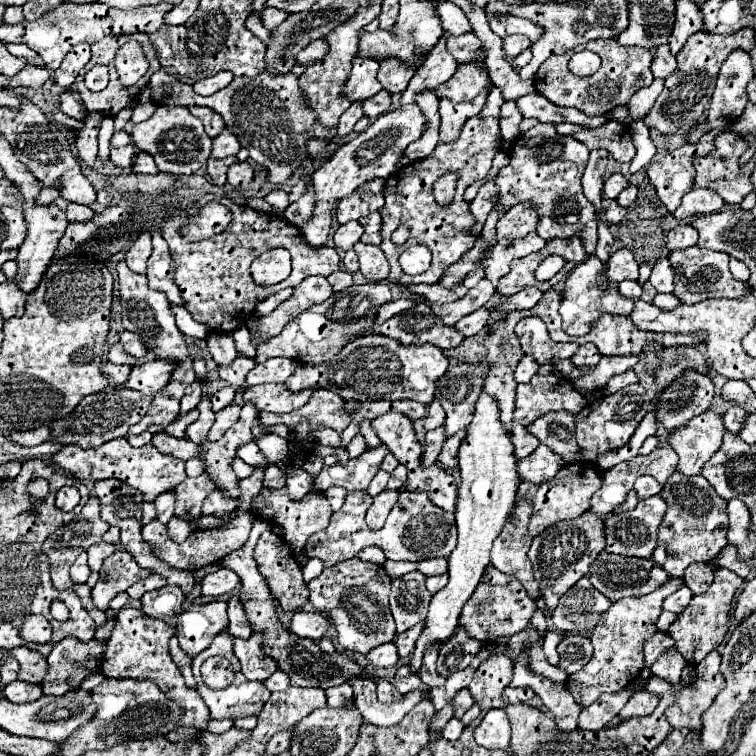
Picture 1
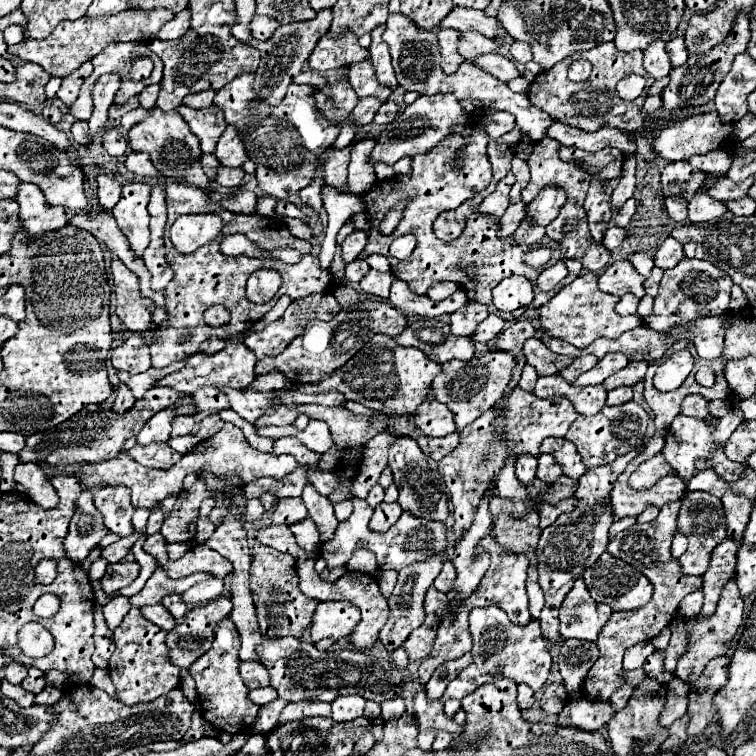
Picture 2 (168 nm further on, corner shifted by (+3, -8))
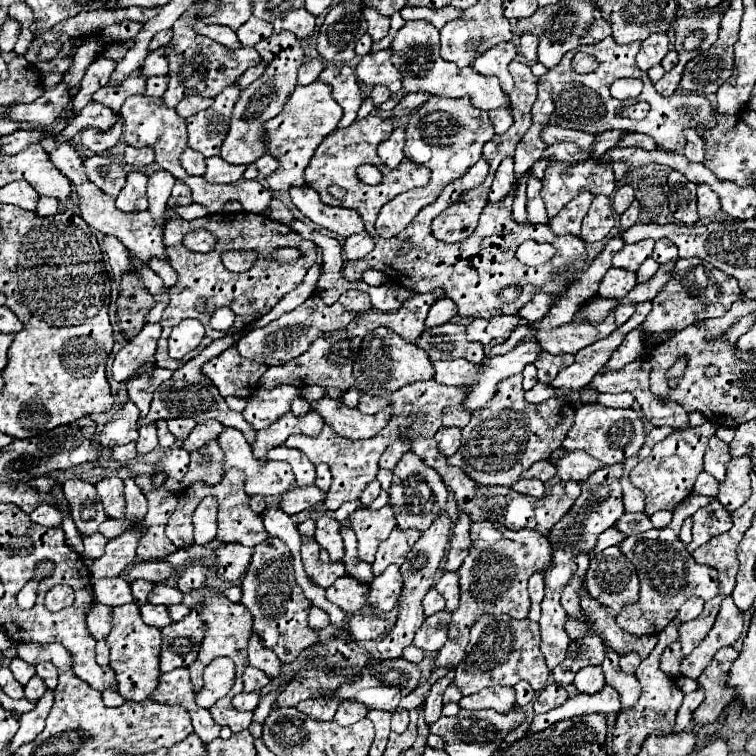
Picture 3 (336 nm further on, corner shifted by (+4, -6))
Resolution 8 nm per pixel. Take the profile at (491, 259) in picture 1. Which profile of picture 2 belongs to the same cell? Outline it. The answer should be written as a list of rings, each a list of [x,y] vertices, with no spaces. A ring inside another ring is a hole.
[[[526,215],[518,227],[518,231],[514,233],[516,243],[526,243],[526,245],[534,245],[536,241],[540,241],[544,237],[544,227],[542,225],[532,225],[530,215]]]

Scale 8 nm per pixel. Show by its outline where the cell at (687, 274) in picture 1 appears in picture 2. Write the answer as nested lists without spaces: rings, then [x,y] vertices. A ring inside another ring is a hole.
[[[682,259],[676,267],[666,269],[660,281],[660,291],[654,297],[654,311],[644,319],[644,325],[664,333],[676,325],[684,325],[704,315],[722,315],[730,311],[732,279],[718,267],[702,259]]]

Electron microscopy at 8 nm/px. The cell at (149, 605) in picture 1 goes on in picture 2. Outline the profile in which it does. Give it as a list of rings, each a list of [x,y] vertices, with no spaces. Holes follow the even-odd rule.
[[[148,605],[148,607],[142,607],[140,611],[148,621],[162,627],[164,631],[170,631],[176,625],[176,619],[172,619],[172,615],[168,615],[168,611],[162,605]]]

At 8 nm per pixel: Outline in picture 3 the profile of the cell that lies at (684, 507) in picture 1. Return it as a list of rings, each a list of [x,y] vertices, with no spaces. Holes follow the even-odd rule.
[[[717,499],[701,507],[691,519],[693,519],[693,541],[687,545],[689,553],[693,553],[693,549],[697,549],[699,545],[705,545],[711,537],[731,529],[731,515],[723,509],[723,505]]]

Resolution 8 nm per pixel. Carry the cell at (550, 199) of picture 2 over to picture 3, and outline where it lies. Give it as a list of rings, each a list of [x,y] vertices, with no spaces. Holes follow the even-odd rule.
[[[555,161],[547,167],[545,177],[543,177],[543,189],[541,197],[547,205],[547,215],[555,217],[565,203],[571,201],[571,197],[577,197],[581,191],[591,191],[593,195],[611,195],[615,191],[615,175],[611,173],[611,165],[603,165],[601,161],[579,161],[579,163],[569,163],[569,161]]]

